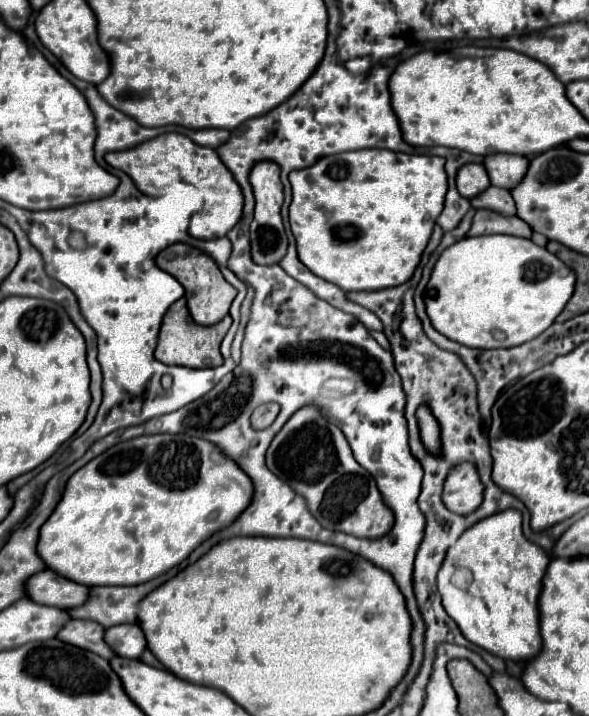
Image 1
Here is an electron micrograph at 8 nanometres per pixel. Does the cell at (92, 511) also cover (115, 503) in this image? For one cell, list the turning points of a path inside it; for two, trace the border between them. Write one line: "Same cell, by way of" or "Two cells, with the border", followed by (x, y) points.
Same cell, by way of (102, 506)

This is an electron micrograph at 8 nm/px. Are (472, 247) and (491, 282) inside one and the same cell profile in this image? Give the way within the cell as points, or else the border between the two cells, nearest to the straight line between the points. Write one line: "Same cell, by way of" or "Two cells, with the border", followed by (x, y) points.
Same cell, by way of (494, 274)

